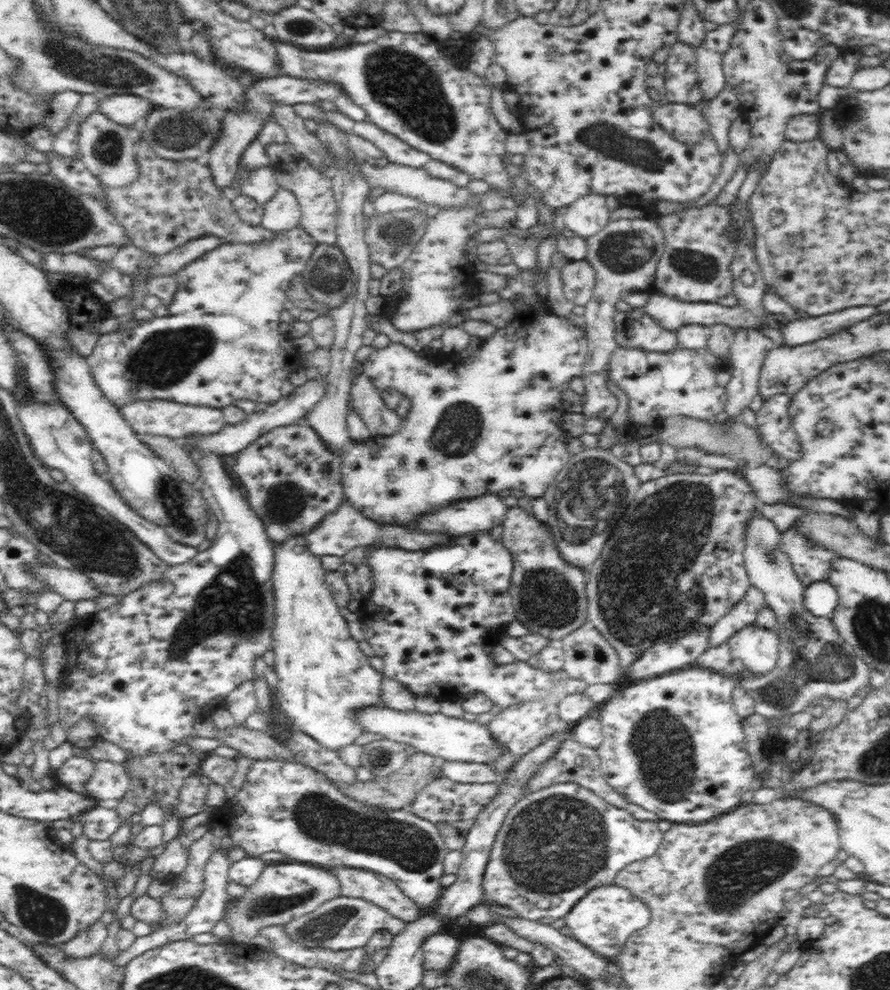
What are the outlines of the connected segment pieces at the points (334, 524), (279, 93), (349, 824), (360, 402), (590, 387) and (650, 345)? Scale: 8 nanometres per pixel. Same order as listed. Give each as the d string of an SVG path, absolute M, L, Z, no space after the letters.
M347 500L336 510L323 518L308 536L308 549L314 556L339 556L343 557L348 554L352 548L363 547L376 544L376 542L384 542L392 548L404 548L404 550L430 550L436 546L448 546L450 538L446 534L422 534L422 532L412 532L406 528L396 528L392 524L384 526L384 524L374 521L362 513L360 513Z
M284 74L274 76L274 78L257 78L254 86L245 90L245 94L246 106L243 109L234 109L220 116L221 133L219 137L216 138L214 144L210 144L210 157L207 166L210 171L212 171L214 183L216 183L220 189L231 186L231 182L239 169L239 162L244 150L246 150L248 144L256 138L256 134L260 132L260 128L272 118L272 108L274 108L274 104L315 104L316 102L327 100L332 101L340 112L356 122L366 122L369 120L365 110L357 104L354 104L352 99L350 99L342 89L338 89L338 87L334 87L334 85L330 83L322 83L322 80L304 80L303 78L294 78L293 76Z
M256 760L246 775L240 790L232 799L232 806L224 806L218 813L213 813L207 822L213 830L215 852L206 862L204 868L203 890L197 898L190 913L179 923L154 930L147 936L137 937L130 948L121 952L114 963L125 966L144 952L180 940L191 940L198 934L212 932L222 920L226 902L234 898L226 891L229 882L229 866L226 852L230 848L242 848L250 857L258 857L266 852L282 852L284 856L318 864L318 866L345 866L348 868L372 871L390 878L404 891L404 894L420 907L423 914L436 911L436 900L445 895L445 888L440 883L444 876L444 858L448 854L444 839L439 830L428 819L424 820L406 809L381 810L366 806L340 792L335 781L325 774L293 760Z
M362 371L351 378L351 402L373 437L395 436L403 428L396 411L386 406L381 391Z
M586 373L582 376L585 396L582 397L584 418L600 417L610 420L618 408L618 399L606 385L604 373Z
M641 308L614 316L616 343L620 347L632 347L647 351L668 352L679 348L677 331L664 330Z

